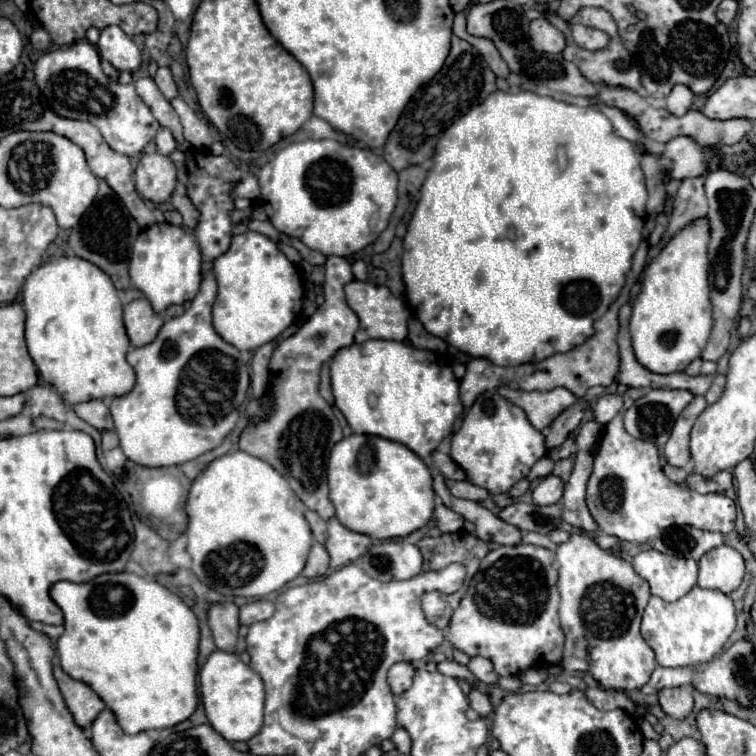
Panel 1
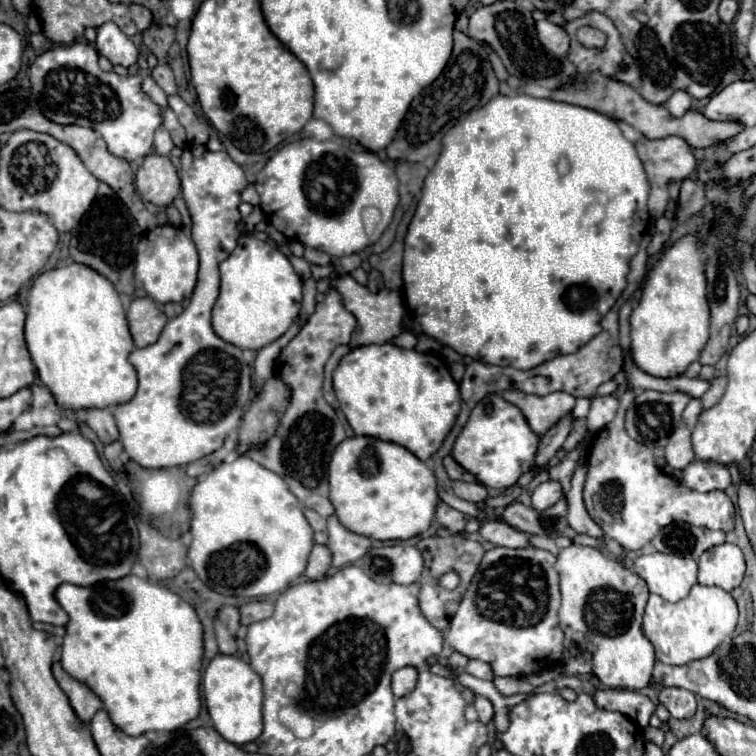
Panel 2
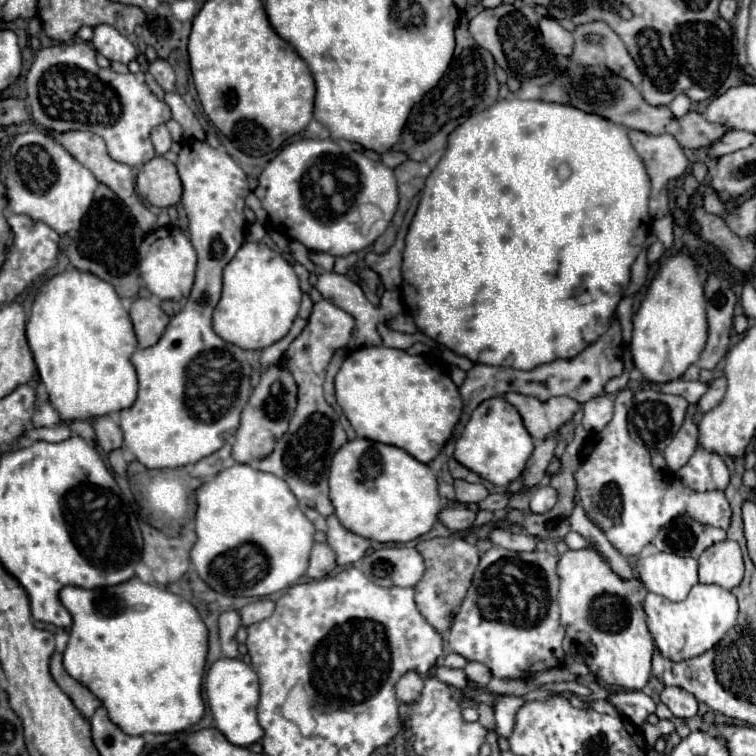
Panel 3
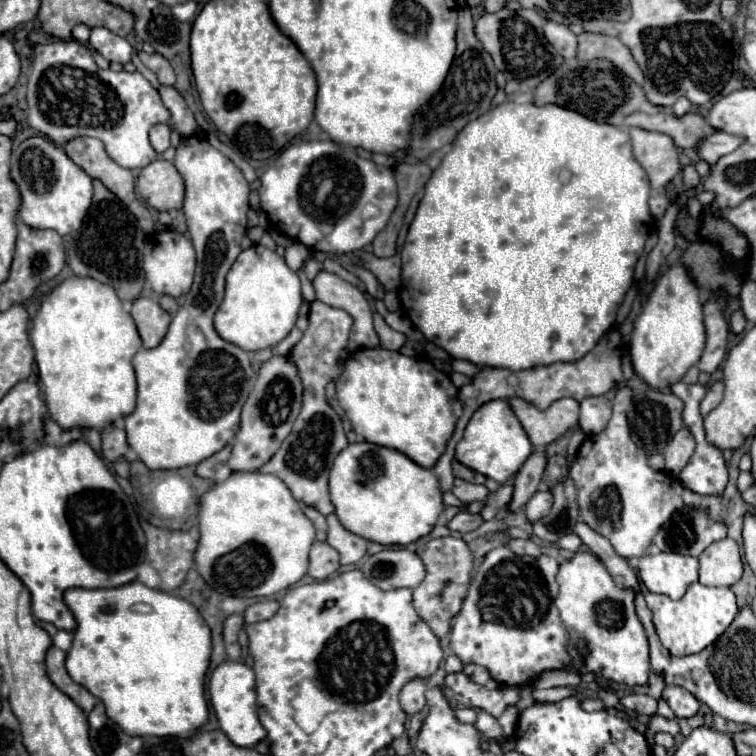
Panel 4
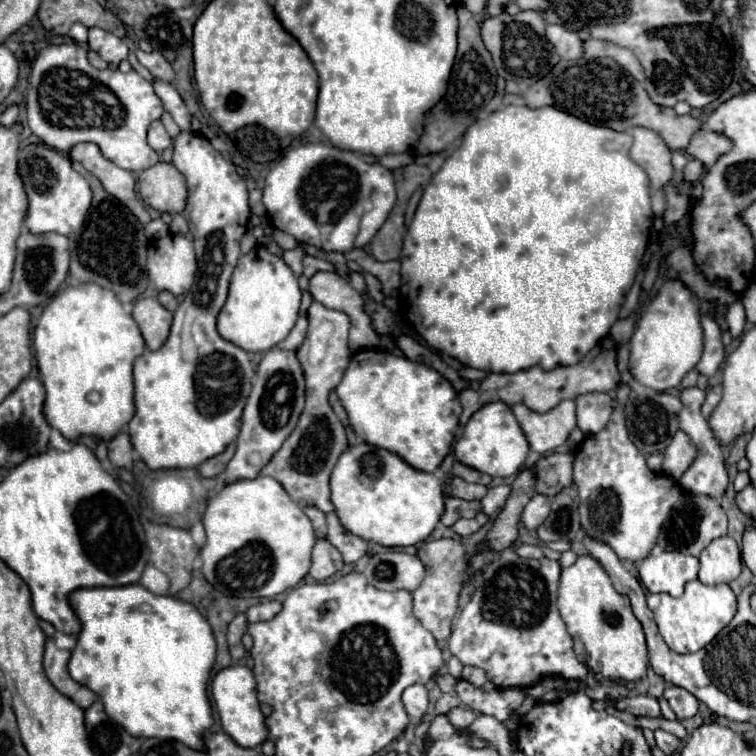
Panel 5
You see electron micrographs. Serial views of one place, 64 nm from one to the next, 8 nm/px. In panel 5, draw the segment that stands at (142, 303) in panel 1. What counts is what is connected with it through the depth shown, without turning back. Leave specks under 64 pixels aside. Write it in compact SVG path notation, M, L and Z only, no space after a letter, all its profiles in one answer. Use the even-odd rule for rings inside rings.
M140 298L134 304L132 316L140 326L144 342L150 350L158 350L168 340L172 326L172 312L166 310L156 298Z

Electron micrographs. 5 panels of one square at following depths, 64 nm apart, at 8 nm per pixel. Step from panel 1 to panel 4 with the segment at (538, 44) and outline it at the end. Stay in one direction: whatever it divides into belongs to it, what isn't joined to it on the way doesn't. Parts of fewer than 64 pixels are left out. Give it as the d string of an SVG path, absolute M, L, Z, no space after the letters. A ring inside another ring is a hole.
M546 22L544 24L544 36L556 48L556 52L560 56L564 56L566 60L576 58L578 42L576 42L576 34L568 26L556 24L556 22Z

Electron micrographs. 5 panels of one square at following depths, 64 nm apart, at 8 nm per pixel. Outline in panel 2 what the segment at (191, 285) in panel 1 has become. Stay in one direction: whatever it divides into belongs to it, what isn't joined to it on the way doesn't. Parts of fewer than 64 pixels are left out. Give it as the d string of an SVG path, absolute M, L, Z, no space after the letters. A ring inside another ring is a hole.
M170 224L158 226L148 232L136 248L136 280L158 304L182 302L192 296L198 276L198 252L188 232Z

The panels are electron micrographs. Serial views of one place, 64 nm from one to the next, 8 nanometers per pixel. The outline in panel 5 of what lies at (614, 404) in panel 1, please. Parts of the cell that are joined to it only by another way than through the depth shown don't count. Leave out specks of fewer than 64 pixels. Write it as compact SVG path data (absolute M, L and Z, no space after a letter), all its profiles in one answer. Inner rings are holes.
M588 392L576 400L576 420L584 434L600 432L612 416L612 398L606 392Z

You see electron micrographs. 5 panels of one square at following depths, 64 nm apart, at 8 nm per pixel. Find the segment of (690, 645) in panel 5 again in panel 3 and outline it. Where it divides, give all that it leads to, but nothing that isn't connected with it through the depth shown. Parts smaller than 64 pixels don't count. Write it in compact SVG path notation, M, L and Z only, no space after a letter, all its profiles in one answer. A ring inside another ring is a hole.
M696 584L682 602L670 602L664 596L648 592L642 606L656 648L672 662L680 662L704 654L734 628L738 616L736 596L730 590L724 590L720 586L706 586L706 584Z

